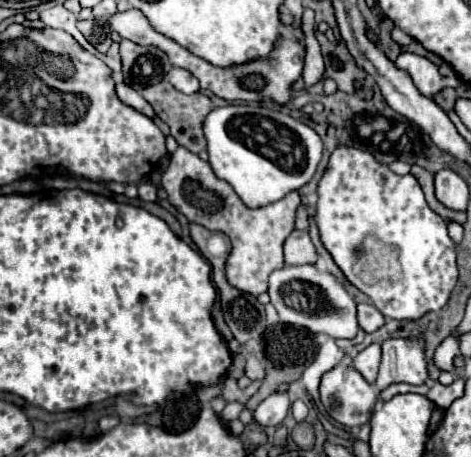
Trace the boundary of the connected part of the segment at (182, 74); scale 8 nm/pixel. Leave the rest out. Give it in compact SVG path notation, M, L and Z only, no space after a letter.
M172 68L166 78L168 78L168 82L170 82L174 88L178 88L178 90L184 92L184 94L194 94L194 92L200 90L198 80L196 80L188 70L184 70L184 68Z

